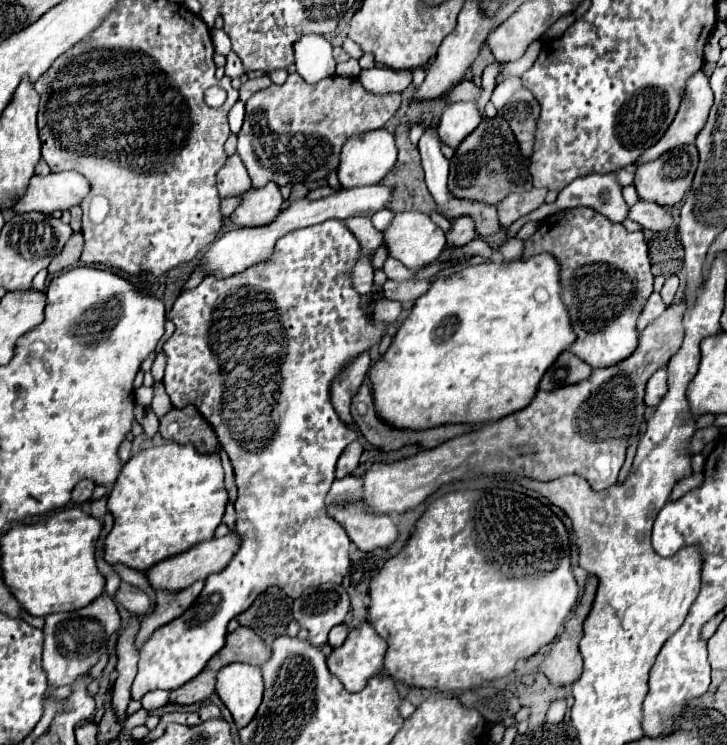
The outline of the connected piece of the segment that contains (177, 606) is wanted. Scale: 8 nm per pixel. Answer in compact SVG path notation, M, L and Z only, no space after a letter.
M197 581L195 585L191 585L185 591L179 593L163 593L163 591L155 591L157 593L157 607L155 611L147 617L147 621L141 623L139 635L137 635L137 647L141 647L161 625L167 625L169 621L177 619L181 613L185 613L185 609L189 609L193 605L193 601L199 597L203 589L203 581Z

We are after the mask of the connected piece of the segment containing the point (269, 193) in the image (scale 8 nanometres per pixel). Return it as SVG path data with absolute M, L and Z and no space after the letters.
M273 181L263 185L261 189L251 187L247 193L241 195L239 207L231 213L231 221L237 227L257 227L271 223L277 213L281 213L281 191Z

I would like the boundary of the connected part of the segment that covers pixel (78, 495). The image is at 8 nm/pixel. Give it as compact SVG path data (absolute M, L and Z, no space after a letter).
M91 479L79 481L79 483L75 485L75 489L73 489L73 501L75 501L75 503L85 503L85 501L89 501L91 495L93 495L93 489L95 489L95 483L93 483Z

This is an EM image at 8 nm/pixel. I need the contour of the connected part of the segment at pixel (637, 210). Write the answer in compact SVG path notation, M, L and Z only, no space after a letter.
M637 201L629 211L629 219L637 221L643 229L649 229L649 231L675 231L677 229L675 215L671 213L671 209L659 207L655 203Z

